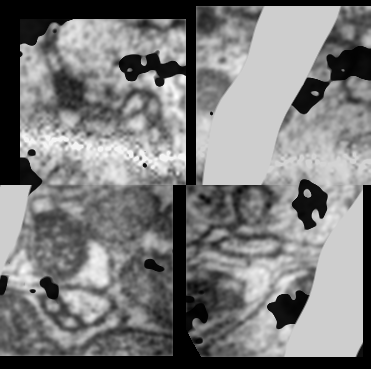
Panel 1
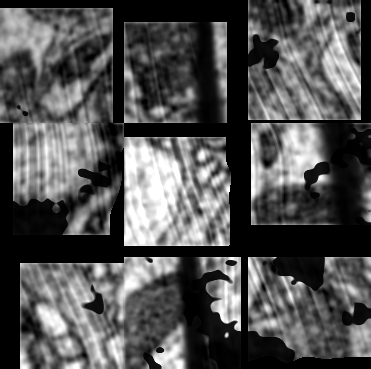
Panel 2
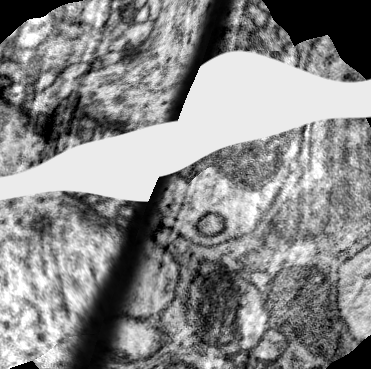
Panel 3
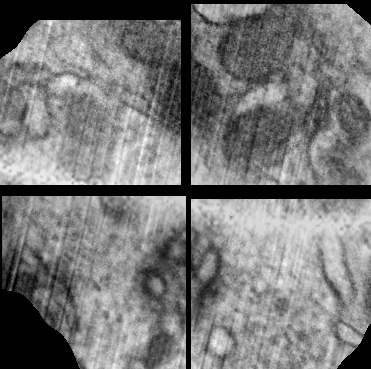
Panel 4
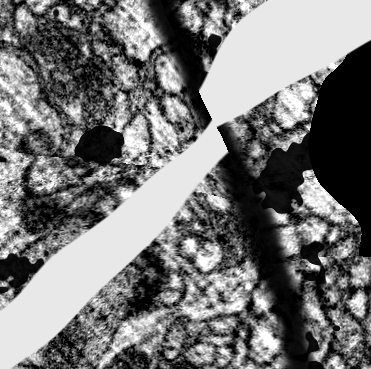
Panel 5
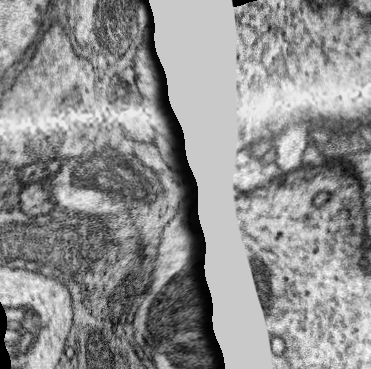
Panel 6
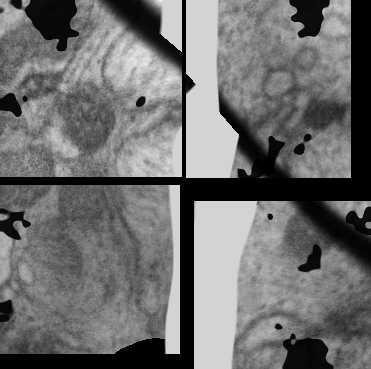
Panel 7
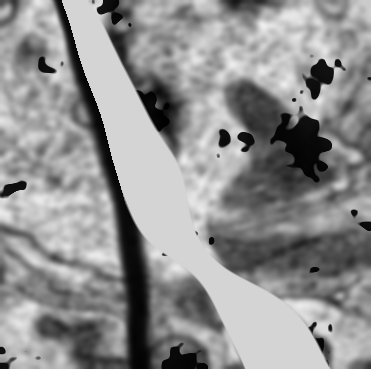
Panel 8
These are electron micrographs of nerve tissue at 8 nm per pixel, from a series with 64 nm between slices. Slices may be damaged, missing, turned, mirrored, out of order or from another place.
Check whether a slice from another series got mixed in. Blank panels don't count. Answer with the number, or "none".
5

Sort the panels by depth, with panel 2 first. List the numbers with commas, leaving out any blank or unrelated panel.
2, 6, 3, 8, 4, 7, 1

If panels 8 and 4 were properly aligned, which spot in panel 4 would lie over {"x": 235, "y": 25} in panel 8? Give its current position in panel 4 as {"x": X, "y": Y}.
{"x": 75, "y": 263}

